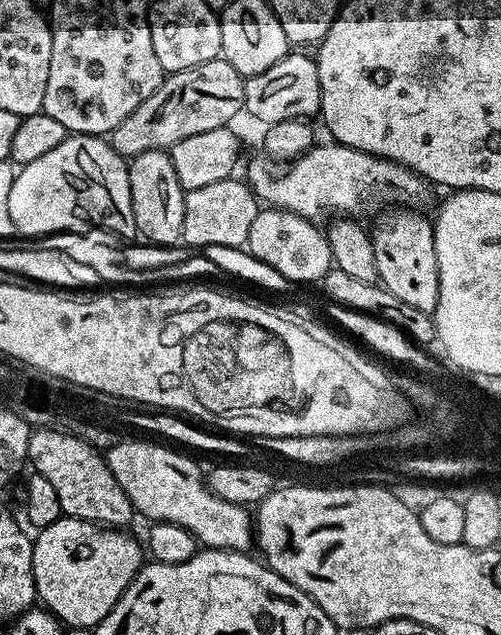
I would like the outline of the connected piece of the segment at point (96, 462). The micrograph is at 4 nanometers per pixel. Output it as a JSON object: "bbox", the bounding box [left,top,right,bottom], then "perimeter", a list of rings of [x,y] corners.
{"bbox":[27,429,133,528],"perimeter":[[[36,429],[27,445],[27,456],[34,473],[45,476],[57,491],[64,515],[97,522],[104,528],[123,528],[133,518],[129,496],[117,484],[113,472],[109,472],[106,457],[84,439],[67,434],[62,429]]]}

